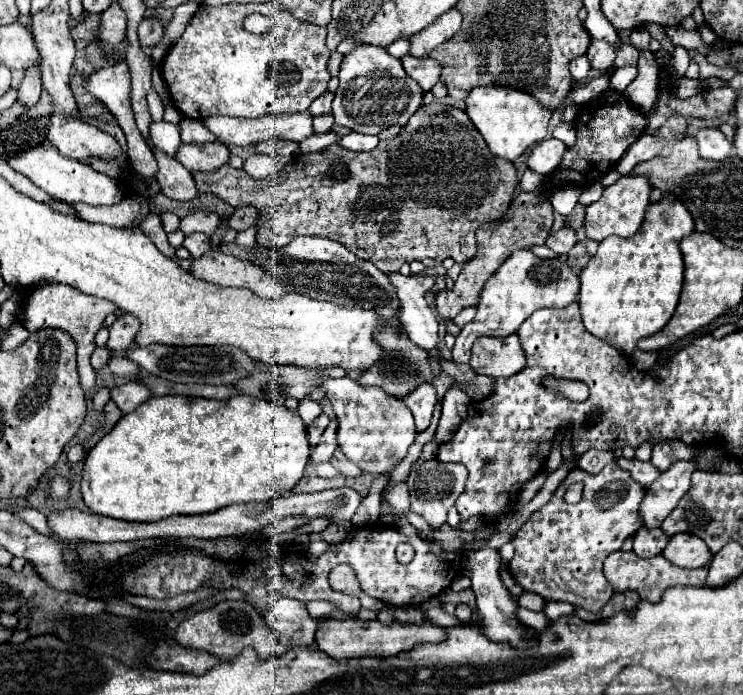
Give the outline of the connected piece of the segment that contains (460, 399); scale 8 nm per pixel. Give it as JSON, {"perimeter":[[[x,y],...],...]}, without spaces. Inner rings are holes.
{"perimeter":[[[457,386],[447,390],[447,394],[443,398],[441,420],[439,420],[439,426],[435,432],[435,440],[439,444],[449,442],[453,438],[453,432],[457,432],[457,428],[461,426],[461,420],[465,420],[467,404],[469,404],[469,396],[463,390],[459,390]]]}

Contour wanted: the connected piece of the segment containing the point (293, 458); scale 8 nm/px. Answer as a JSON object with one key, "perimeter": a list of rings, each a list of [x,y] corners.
{"perimeter":[[[151,396],[149,402],[137,406],[131,414],[125,414],[115,428],[97,442],[97,446],[89,452],[85,466],[83,466],[83,478],[81,478],[81,494],[85,506],[93,514],[109,516],[109,518],[121,518],[129,522],[157,522],[161,518],[173,516],[173,514],[209,514],[219,508],[239,504],[239,502],[267,502],[277,496],[283,496],[293,490],[293,486],[303,478],[303,470],[309,462],[311,446],[307,440],[307,428],[297,412],[291,412],[285,406],[279,406],[269,400],[253,400],[249,396],[233,396],[229,400],[207,400],[207,398],[191,398],[191,396]]]}

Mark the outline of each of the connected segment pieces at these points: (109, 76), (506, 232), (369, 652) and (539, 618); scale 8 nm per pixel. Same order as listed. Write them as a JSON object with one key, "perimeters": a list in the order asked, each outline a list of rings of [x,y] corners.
{"perimeters":[[[[125,60],[91,74],[87,88],[97,100],[101,100],[115,114],[125,134],[139,132],[131,108],[131,72]]],[[[521,192],[511,202],[509,210],[505,212],[505,216],[501,220],[493,220],[493,222],[487,222],[477,228],[477,232],[475,232],[477,256],[463,266],[463,270],[451,290],[437,292],[437,296],[435,296],[437,312],[445,320],[453,320],[463,308],[477,306],[479,298],[481,298],[481,288],[485,286],[489,276],[493,276],[493,272],[497,272],[497,268],[507,260],[507,256],[511,256],[515,250],[521,250],[521,248],[545,244],[545,240],[551,234],[551,226],[553,226],[553,208],[551,208],[549,200],[541,202],[537,194]]],[[[325,618],[319,622],[317,626],[317,634],[315,634],[315,642],[317,646],[329,654],[331,658],[337,660],[345,660],[345,658],[357,658],[357,656],[395,656],[399,652],[407,652],[417,644],[423,642],[431,642],[431,644],[439,644],[441,640],[445,640],[445,628],[433,626],[431,622],[425,622],[421,626],[415,624],[399,624],[393,622],[391,626],[385,626],[377,620],[369,620],[363,622],[359,618],[345,618],[345,620],[337,620],[337,618]]],[[[517,608],[517,614],[521,620],[529,622],[531,628],[537,628],[537,630],[543,630],[549,626],[549,620],[543,612],[531,612],[531,610],[525,610],[525,608]]]]}

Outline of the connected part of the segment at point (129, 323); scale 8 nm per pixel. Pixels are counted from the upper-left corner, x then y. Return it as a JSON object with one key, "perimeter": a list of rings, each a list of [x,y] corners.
{"perimeter":[[[119,314],[109,328],[107,346],[111,350],[127,350],[133,344],[137,330],[139,330],[139,320],[133,314]]]}

